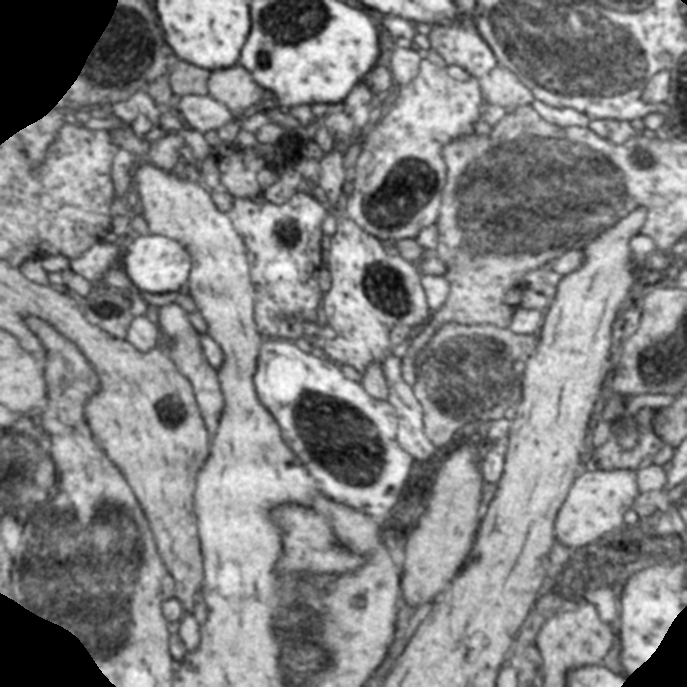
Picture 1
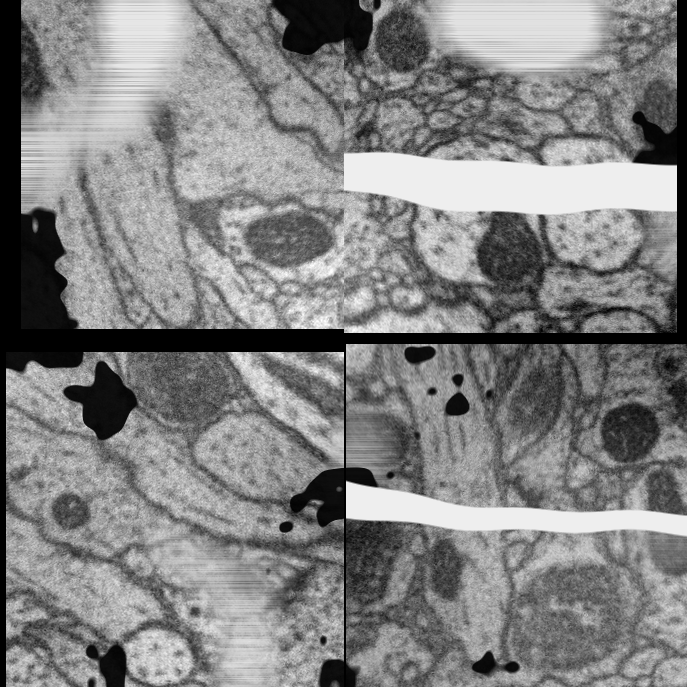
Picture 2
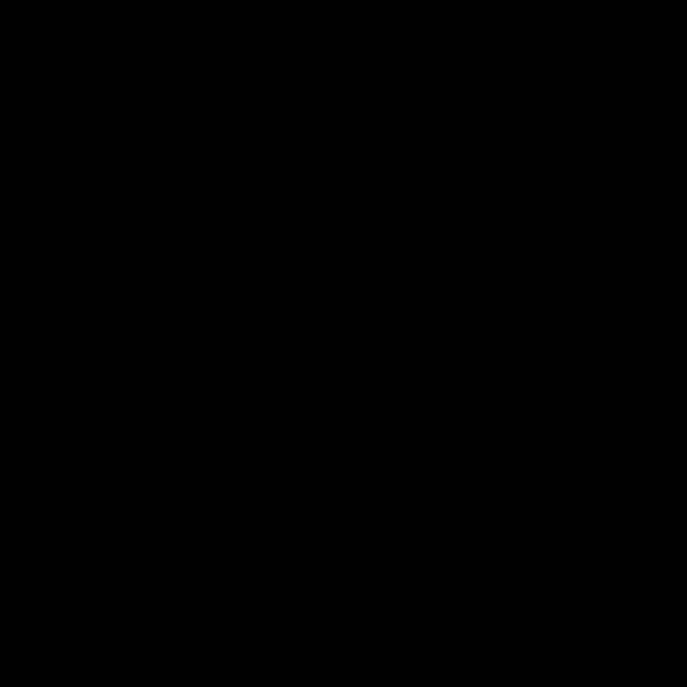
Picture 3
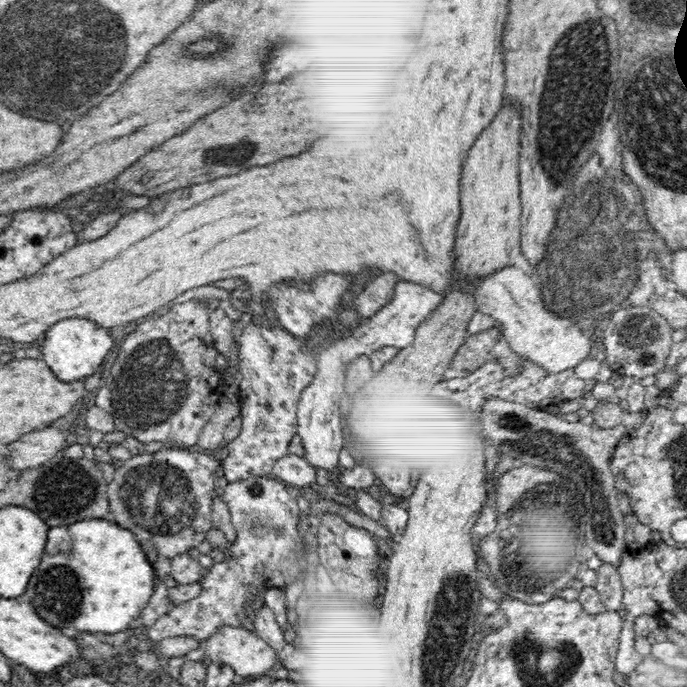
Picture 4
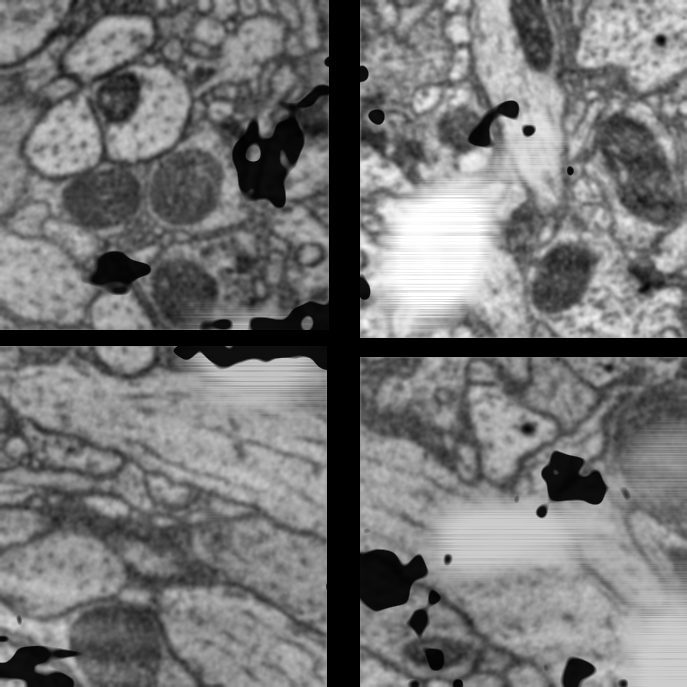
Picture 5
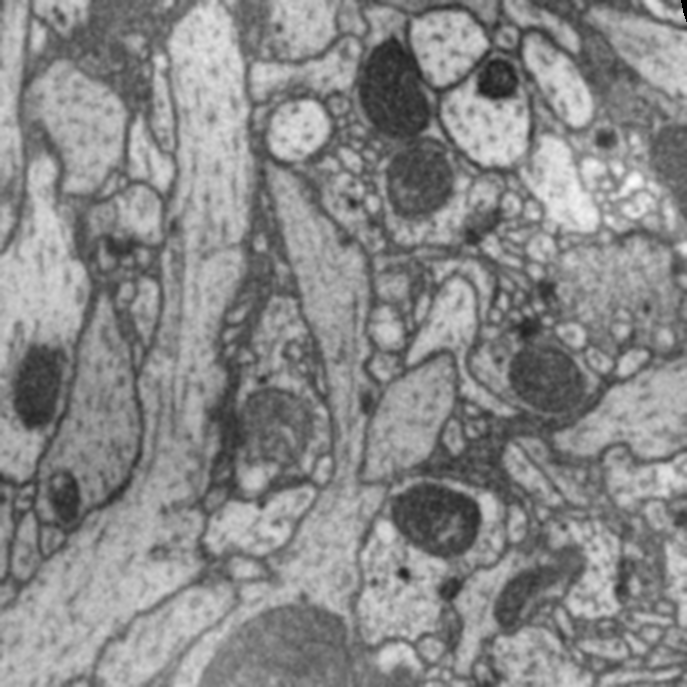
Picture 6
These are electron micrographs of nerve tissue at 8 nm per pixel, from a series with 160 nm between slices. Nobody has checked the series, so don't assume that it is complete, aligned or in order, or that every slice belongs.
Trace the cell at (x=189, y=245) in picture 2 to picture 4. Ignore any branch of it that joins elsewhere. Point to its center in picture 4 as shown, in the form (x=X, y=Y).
(x=320, y=429)

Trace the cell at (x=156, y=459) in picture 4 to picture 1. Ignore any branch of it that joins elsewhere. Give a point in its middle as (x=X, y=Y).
(x=332, y=176)

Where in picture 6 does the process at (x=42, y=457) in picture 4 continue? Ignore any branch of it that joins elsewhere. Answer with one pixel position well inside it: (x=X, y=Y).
(x=324, y=75)

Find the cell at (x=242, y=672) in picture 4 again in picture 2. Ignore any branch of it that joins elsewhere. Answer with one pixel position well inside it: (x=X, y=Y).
(x=674, y=673)

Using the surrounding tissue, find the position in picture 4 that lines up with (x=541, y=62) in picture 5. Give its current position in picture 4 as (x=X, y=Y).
(x=443, y=644)

